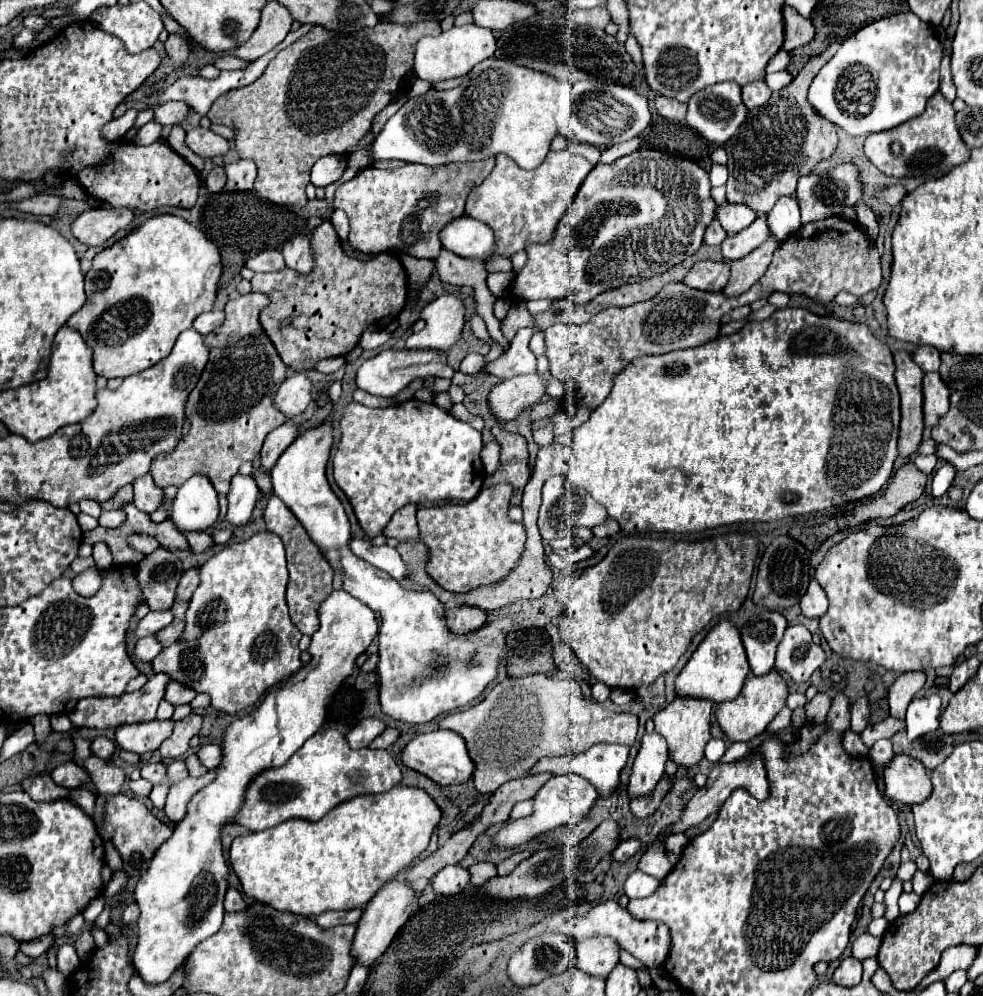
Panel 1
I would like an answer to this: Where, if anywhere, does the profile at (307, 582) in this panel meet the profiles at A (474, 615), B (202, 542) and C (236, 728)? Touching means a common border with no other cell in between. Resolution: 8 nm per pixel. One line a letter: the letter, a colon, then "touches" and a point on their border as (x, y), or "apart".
A: apart
B: apart
C: touches (318, 613)

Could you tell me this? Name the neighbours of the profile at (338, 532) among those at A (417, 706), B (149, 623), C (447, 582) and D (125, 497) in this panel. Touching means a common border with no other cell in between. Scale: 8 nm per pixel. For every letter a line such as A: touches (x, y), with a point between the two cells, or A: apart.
A: touches (334, 547)
B: apart
C: apart
D: apart

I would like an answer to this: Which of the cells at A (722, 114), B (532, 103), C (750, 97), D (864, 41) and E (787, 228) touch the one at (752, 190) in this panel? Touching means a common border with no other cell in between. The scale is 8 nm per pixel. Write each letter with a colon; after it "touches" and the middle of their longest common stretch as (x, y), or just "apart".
A: touches (737, 129)
B: apart
C: touches (762, 104)
D: touches (809, 103)
E: touches (777, 201)

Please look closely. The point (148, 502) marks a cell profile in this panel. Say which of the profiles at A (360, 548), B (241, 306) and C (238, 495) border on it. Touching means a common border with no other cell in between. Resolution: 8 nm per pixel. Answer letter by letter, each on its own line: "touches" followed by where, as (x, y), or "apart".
A: apart
B: touches (154, 481)
C: apart

